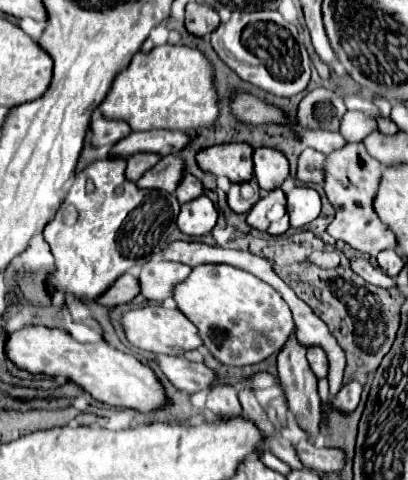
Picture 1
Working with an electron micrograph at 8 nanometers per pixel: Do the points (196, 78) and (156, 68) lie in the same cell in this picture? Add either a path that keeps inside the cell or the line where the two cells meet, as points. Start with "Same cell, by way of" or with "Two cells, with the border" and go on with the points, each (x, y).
Same cell, by way of (182, 75)

